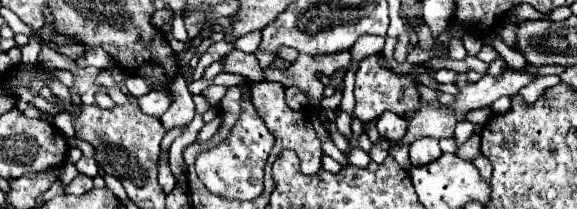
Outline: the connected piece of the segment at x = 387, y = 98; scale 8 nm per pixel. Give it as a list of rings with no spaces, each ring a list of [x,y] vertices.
[[[369,55],[367,59],[361,61],[359,71],[357,71],[355,117],[359,117],[361,123],[369,123],[385,111],[393,111],[401,117],[407,117],[411,113],[415,113],[415,109],[419,109],[419,93],[415,89],[415,81],[417,81],[417,77],[413,73],[397,75],[393,71],[387,71],[385,67],[381,67],[379,55]]]

